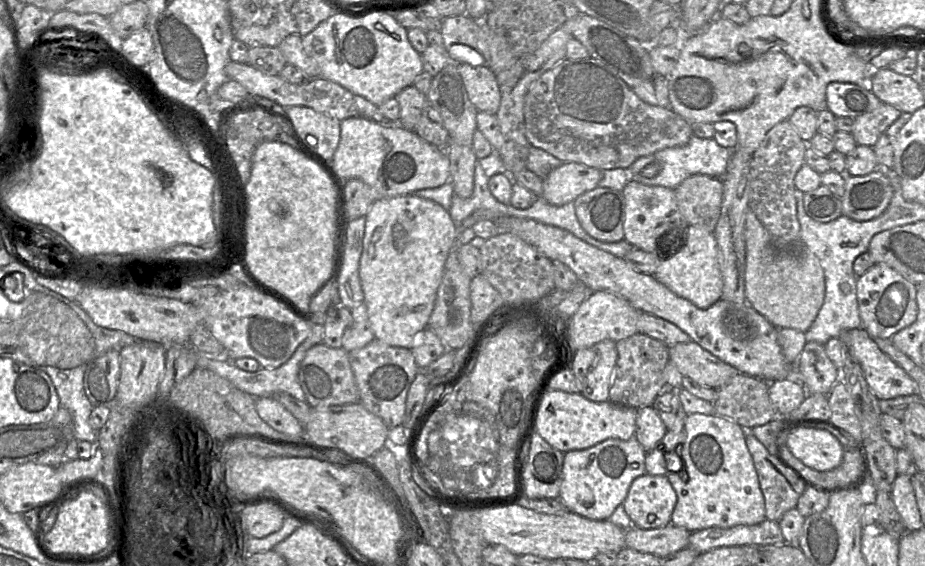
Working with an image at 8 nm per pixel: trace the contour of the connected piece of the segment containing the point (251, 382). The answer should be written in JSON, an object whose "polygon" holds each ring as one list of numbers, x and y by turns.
{"polygon":[[312,324,311,333,308,338,298,346,294,354,286,363,275,369,266,369,261,367,255,372,249,372,238,368,234,363,235,360,218,360,213,358,213,355,206,355,205,352,199,351,197,351,196,368,206,368,208,370,213,371,219,376,229,380,238,389,252,395,255,398,263,396,272,397,274,394,286,392,294,398,302,402,306,402,306,396,301,388,298,379,300,365,306,355,306,352,310,348,317,344,323,343,324,332,324,325]]}

